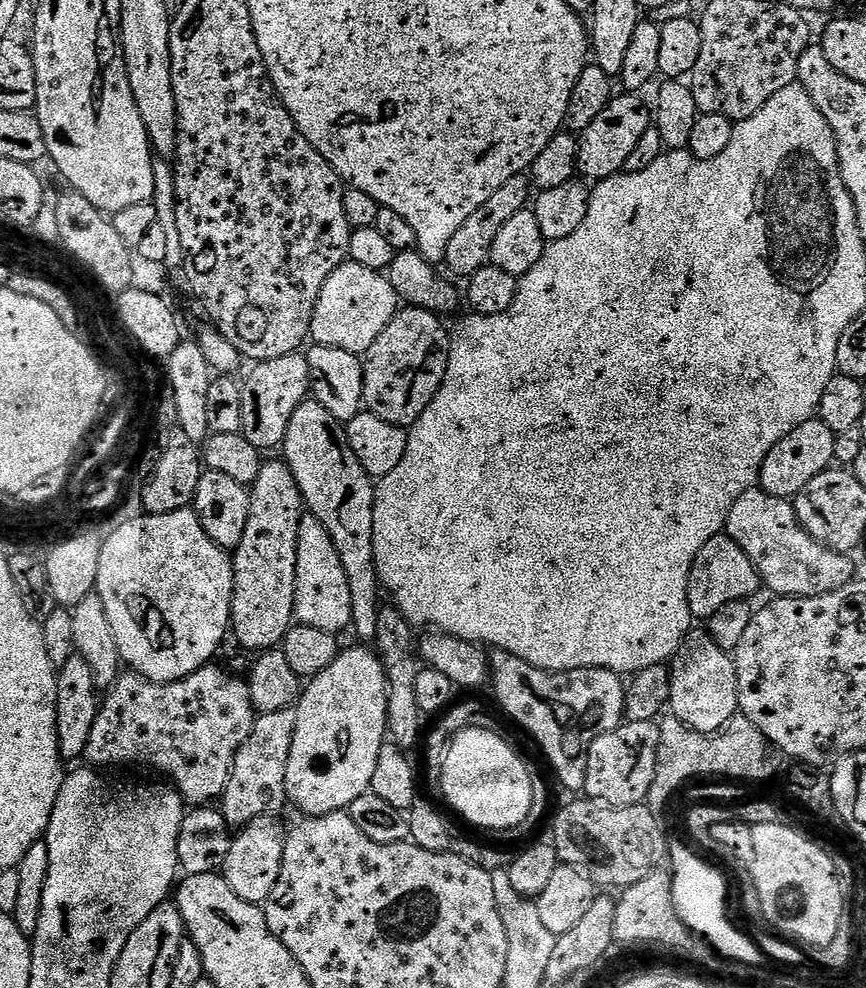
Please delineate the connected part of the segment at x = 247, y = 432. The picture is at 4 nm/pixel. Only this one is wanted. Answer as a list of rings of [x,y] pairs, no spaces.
[[[293,354],[261,360],[251,365],[252,373],[242,380],[242,434],[250,446],[267,450],[279,449],[284,443],[286,426],[294,410],[310,396],[310,377],[308,374],[308,357],[304,354]]]

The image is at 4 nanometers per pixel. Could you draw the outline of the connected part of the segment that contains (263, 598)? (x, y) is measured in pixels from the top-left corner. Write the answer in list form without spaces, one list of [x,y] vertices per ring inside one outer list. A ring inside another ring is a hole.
[[[277,460],[261,463],[260,472],[250,485],[246,534],[242,534],[242,542],[232,556],[234,590],[230,632],[253,654],[275,649],[294,624],[295,562],[300,520],[306,515],[306,505],[287,463]]]

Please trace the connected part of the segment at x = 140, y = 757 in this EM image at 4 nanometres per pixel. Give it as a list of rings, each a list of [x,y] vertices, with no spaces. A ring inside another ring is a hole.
[[[209,662],[203,668],[199,668],[196,672],[190,674],[181,680],[175,680],[169,684],[155,684],[145,678],[145,676],[137,676],[135,672],[128,670],[120,674],[107,685],[104,698],[99,701],[96,709],[96,717],[93,718],[93,726],[89,732],[88,741],[85,744],[83,759],[88,759],[93,769],[101,770],[100,768],[149,768],[152,772],[161,772],[165,776],[165,781],[170,782],[171,787],[175,788],[185,801],[192,806],[204,806],[212,799],[223,797],[224,788],[228,784],[228,779],[232,773],[232,763],[236,760],[237,754],[240,752],[241,746],[245,744],[252,733],[252,726],[256,723],[257,713],[254,711],[251,694],[248,690],[247,679],[231,676],[224,668],[219,668],[216,662]]]

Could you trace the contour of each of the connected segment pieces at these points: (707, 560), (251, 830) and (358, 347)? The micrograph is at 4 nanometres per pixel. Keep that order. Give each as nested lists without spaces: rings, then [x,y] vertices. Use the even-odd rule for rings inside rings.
[[[721,534],[710,538],[710,542],[706,542],[694,558],[688,575],[688,609],[697,621],[704,622],[734,600],[755,597],[755,592],[761,591],[761,588],[762,581],[755,566],[728,535]]]
[[[272,814],[259,816],[243,825],[232,837],[232,845],[226,854],[226,862],[222,869],[223,878],[230,890],[234,890],[238,898],[257,906],[263,905],[268,899],[270,890],[274,890],[278,874],[282,870],[286,828],[283,828],[274,817]]]
[[[355,262],[339,264],[326,278],[318,298],[316,308],[312,311],[312,326],[310,336],[316,344],[334,346],[338,350],[363,354],[374,346],[378,334],[386,330],[386,326],[396,317],[398,311],[398,297],[394,286],[388,281],[387,275],[370,270],[366,266]]]

